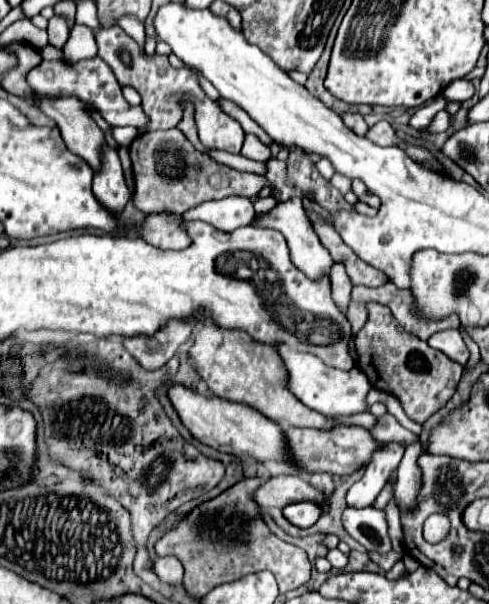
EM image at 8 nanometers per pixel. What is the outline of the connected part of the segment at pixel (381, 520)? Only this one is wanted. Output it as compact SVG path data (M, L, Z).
M346 508L342 514L342 524L346 532L356 538L368 552L388 554L392 552L392 542L388 536L386 512L378 508Z

